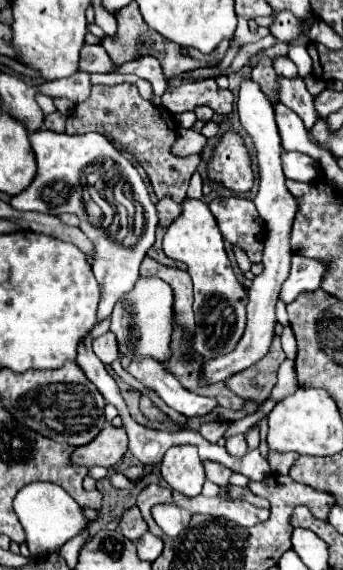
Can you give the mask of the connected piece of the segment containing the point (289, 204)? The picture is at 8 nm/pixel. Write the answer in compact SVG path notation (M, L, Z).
M243 76L241 88L239 88L239 120L241 126L247 130L247 134L253 140L255 152L257 152L257 168L259 168L259 192L255 196L255 206L259 216L265 222L267 234L265 234L265 248L263 248L263 266L265 270L253 278L253 284L247 288L249 294L249 304L247 304L247 328L243 338L239 340L237 348L223 356L223 358L215 358L209 360L203 366L203 382L223 382L227 380L231 374L241 372L249 366L253 366L257 360L261 360L271 346L271 338L275 334L275 302L279 298L279 290L281 284L285 282L287 274L289 274L289 264L291 264L291 222L299 210L299 204L295 202L295 196L289 194L287 186L285 186L285 174L281 168L281 138L279 138L279 130L275 124L275 116L273 116L273 106L271 102L267 102L267 96L263 94L263 90L259 90L257 82L251 82L249 78Z

